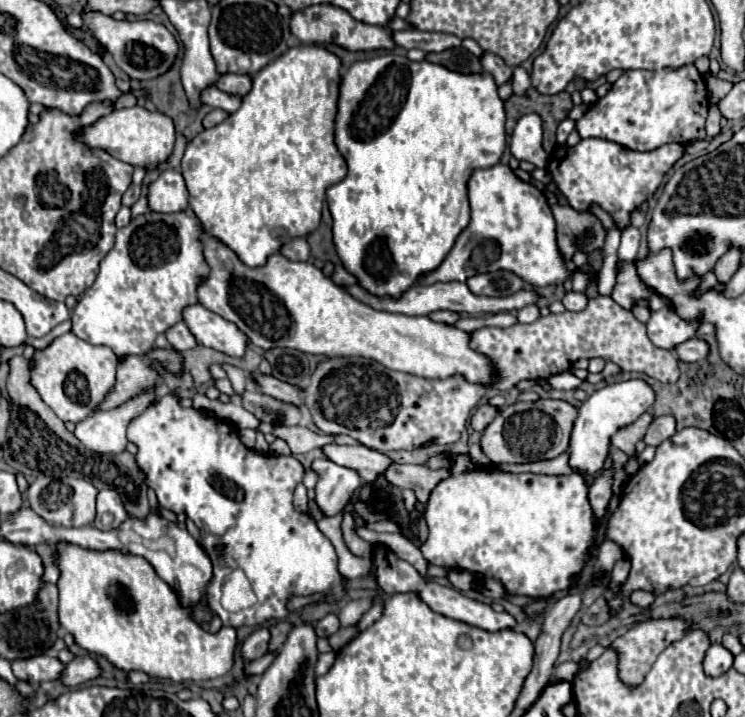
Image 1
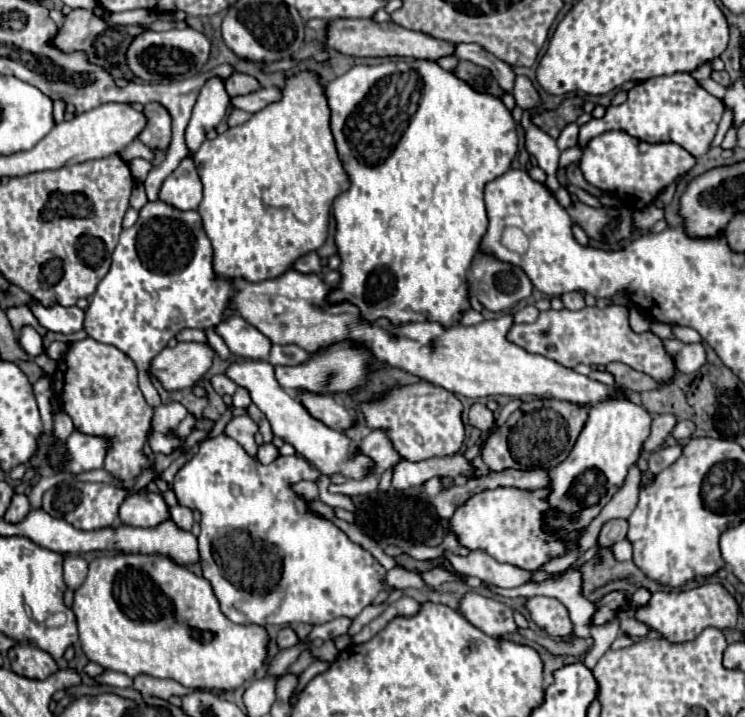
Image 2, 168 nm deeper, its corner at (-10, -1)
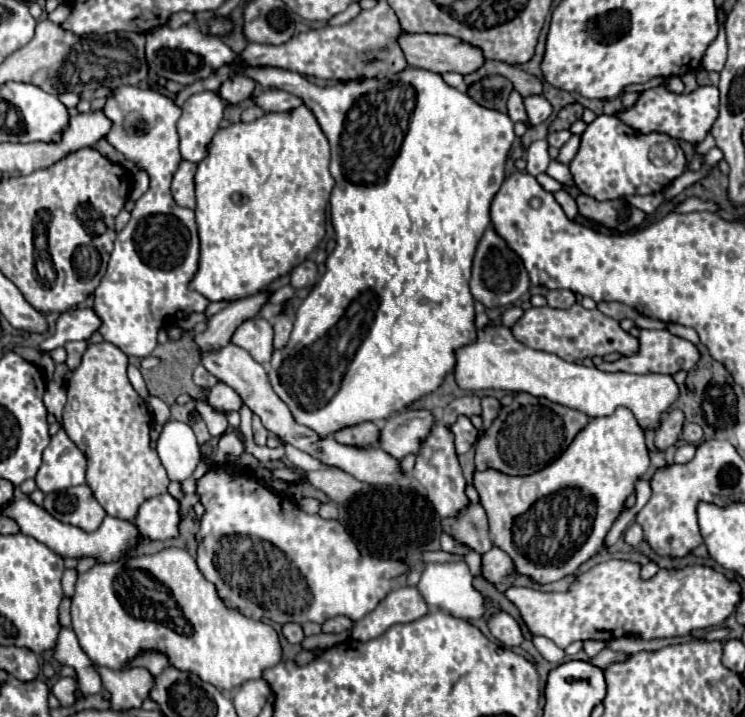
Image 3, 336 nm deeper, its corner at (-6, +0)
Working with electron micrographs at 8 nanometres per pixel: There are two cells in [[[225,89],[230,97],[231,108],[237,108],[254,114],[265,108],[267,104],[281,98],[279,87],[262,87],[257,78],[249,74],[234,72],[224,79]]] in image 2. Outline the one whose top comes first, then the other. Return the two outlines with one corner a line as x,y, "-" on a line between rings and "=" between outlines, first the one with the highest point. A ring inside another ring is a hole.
239,72
231,73
231,77
224,79
224,82
229,97
239,97
244,94
251,94
251,92
255,92
259,90
259,88
262,88
257,78
=
262,87
251,94
244,94
239,97
230,97
231,108
237,108
254,114
265,108
267,104
276,102
281,98
281,91
279,87

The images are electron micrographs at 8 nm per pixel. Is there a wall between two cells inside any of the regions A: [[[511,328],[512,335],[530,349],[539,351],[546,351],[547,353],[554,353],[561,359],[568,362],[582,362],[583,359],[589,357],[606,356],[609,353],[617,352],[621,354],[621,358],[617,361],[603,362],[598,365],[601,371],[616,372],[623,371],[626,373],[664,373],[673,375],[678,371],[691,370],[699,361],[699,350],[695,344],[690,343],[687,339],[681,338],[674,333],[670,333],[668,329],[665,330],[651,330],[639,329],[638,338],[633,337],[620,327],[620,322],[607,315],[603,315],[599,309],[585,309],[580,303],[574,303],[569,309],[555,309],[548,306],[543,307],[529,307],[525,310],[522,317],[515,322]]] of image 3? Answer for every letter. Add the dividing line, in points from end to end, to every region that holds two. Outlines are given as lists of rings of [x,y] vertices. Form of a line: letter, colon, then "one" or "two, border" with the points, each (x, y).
A: two, border (638, 338), (638, 348), (634, 352), (631, 354), (621, 354)

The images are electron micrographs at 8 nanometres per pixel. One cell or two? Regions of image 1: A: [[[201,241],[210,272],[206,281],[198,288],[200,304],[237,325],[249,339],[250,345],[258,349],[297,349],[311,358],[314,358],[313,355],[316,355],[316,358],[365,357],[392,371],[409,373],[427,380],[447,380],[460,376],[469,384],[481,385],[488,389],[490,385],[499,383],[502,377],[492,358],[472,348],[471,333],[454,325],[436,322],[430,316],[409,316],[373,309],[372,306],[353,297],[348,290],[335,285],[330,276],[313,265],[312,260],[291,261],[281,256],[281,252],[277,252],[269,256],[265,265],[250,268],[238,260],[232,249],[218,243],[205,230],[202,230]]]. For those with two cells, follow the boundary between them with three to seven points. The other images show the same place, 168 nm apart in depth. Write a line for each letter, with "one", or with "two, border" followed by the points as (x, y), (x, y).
A: one

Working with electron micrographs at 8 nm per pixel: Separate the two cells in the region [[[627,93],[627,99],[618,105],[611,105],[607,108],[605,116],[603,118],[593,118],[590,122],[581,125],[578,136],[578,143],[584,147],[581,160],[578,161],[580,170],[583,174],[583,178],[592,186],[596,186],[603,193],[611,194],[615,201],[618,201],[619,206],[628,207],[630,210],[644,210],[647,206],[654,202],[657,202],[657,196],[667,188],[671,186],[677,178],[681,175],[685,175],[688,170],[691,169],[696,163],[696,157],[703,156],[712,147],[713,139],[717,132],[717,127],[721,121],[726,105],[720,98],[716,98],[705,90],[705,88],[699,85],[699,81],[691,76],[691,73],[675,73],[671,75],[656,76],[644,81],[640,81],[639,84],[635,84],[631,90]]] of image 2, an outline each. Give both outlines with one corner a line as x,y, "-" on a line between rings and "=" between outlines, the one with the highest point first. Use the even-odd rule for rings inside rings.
691,73
656,76
635,84
627,99
607,108
603,118
593,118
581,125
578,143
584,147
589,140
607,131
623,131
629,136
648,143
675,143
699,157
712,147
717,127
726,105
699,85
=
607,131
589,140
584,146
581,160
578,161
583,178
592,186
596,186
603,193
611,194
619,206
630,210
644,210
647,206
657,202
657,196
671,186
677,178
685,175
696,163
696,157
685,148
675,143
648,143
629,136
623,131

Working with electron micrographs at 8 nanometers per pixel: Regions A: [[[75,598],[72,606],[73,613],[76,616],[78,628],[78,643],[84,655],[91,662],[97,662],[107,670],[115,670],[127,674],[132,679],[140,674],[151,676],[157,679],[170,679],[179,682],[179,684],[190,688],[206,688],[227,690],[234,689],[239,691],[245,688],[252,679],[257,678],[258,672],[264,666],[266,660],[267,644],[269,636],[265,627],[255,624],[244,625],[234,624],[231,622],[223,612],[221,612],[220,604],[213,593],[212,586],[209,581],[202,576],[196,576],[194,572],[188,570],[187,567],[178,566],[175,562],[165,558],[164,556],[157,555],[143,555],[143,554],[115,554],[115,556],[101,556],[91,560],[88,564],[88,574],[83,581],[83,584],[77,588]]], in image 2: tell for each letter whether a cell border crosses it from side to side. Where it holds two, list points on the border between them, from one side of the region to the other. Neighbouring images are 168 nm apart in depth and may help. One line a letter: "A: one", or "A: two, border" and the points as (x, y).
A: one

